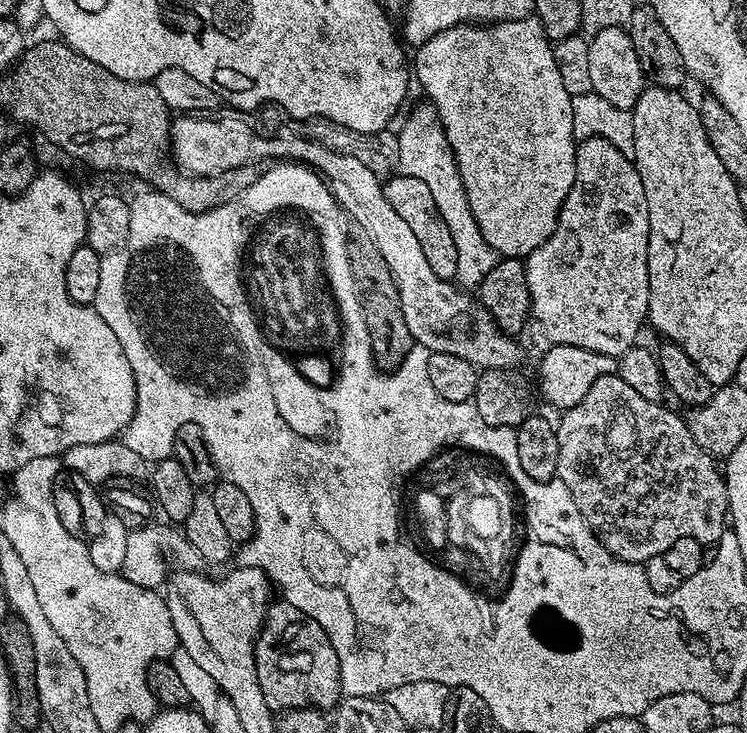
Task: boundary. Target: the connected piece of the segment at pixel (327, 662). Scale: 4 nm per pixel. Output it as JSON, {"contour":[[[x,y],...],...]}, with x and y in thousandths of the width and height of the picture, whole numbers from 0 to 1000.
{"contour":[[[379,816],[365,817],[353,840],[353,855],[343,866],[343,913],[351,952],[365,974],[387,971],[395,966],[448,967],[458,954],[455,941],[455,905],[447,881],[420,849],[399,827],[388,827]]]}

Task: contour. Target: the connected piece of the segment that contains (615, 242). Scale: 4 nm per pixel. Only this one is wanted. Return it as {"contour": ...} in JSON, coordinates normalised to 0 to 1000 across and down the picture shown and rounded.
{"contour":[[[788,183],[771,199],[771,236],[768,237],[768,254],[763,254],[763,265],[758,265],[758,276],[752,276],[750,302],[744,304],[742,319],[720,336],[701,355],[704,368],[704,390],[710,396],[710,427],[714,438],[723,441],[723,447],[735,458],[738,468],[756,469],[758,472],[779,473],[780,477],[799,479],[801,483],[830,487],[834,480],[853,468],[851,457],[857,446],[863,446],[867,435],[867,408],[870,407],[870,379],[867,378],[867,282],[865,281],[865,259],[859,254],[859,243],[854,237],[850,222],[843,217],[842,209],[835,207],[827,199],[822,199],[811,188]]]}

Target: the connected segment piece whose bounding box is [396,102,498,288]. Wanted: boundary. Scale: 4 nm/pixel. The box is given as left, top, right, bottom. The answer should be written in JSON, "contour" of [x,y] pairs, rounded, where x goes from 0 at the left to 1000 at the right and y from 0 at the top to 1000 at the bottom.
{"contour":[[[564,139],[541,164],[541,171],[530,180],[533,188],[533,221],[530,228],[534,239],[561,243],[569,248],[580,267],[581,278],[586,282],[597,311],[606,321],[608,336],[613,342],[613,368],[610,370],[612,389],[620,393],[641,392],[645,379],[661,368],[665,357],[664,344],[645,325],[645,317],[635,302],[633,288],[629,286],[624,270],[624,254],[613,237],[610,217],[605,201],[594,181],[592,166],[584,154],[584,146],[572,139]]]}

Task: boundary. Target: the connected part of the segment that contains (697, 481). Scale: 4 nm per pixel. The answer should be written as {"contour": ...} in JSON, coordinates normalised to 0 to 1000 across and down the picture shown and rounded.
{"contour":[[[826,510],[821,513],[809,513],[801,516],[798,521],[786,533],[784,540],[779,543],[772,553],[763,554],[760,558],[748,563],[750,573],[744,578],[744,591],[747,592],[747,636],[744,637],[744,649],[763,668],[774,696],[779,701],[782,711],[791,718],[793,726],[803,737],[803,744],[819,759],[827,760],[845,769],[861,771],[870,761],[888,759],[908,734],[929,734],[936,742],[957,742],[967,734],[972,724],[972,716],[976,714],[975,701],[975,670],[969,662],[969,651],[960,629],[934,603],[929,603],[929,592],[924,592],[920,572],[897,558],[889,557],[885,548],[870,548],[870,543],[859,543],[845,527],[833,521],[833,516]]]}

